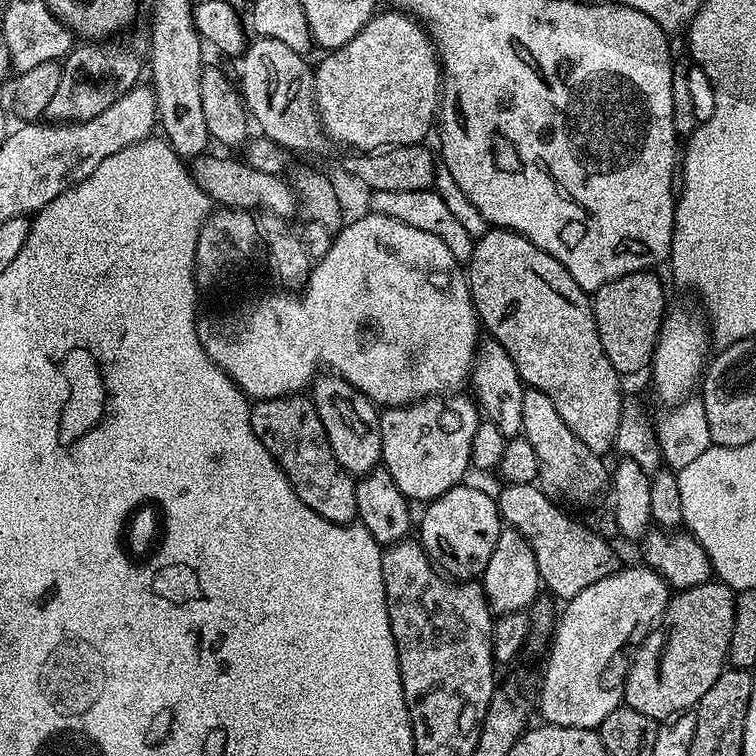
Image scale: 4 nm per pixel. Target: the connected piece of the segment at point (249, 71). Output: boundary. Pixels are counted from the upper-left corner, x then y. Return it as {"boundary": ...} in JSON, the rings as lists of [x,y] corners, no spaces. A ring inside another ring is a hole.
{"boundary":[[[261,36],[253,39],[245,47],[243,56],[239,57],[240,80],[238,87],[240,95],[244,97],[244,107],[248,109],[249,117],[260,127],[259,131],[269,139],[273,140],[278,147],[294,152],[312,152],[326,144],[326,137],[323,128],[320,127],[320,118],[316,114],[316,102],[312,95],[313,69],[301,53],[290,50],[283,42],[274,38]]]}

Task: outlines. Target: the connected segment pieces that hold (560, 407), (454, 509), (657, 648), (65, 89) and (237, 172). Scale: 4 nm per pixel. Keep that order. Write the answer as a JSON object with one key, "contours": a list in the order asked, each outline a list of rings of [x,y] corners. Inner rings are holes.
{"contours":[[[[493,227],[483,237],[477,239],[472,245],[472,256],[466,265],[466,275],[468,278],[468,289],[472,295],[472,304],[476,307],[477,317],[486,329],[487,335],[499,342],[506,350],[506,354],[514,362],[514,366],[518,370],[520,379],[524,381],[529,389],[536,389],[546,394],[550,401],[554,402],[554,407],[558,410],[558,414],[562,416],[563,422],[569,426],[570,430],[578,436],[595,453],[607,454],[613,451],[616,435],[618,434],[620,411],[622,405],[622,395],[620,396],[620,380],[621,377],[614,370],[614,366],[610,366],[610,358],[606,358],[606,350],[602,350],[602,342],[598,338],[598,326],[596,319],[592,313],[592,301],[589,293],[583,292],[578,286],[578,282],[574,282],[574,278],[570,278],[570,274],[561,266],[550,254],[546,254],[538,246],[534,246],[534,242],[530,242],[525,236],[520,236],[516,232],[509,232],[506,228]]],[[[468,483],[455,484],[446,490],[446,494],[431,501],[425,507],[428,509],[424,517],[418,520],[418,539],[424,553],[445,577],[456,582],[472,582],[483,577],[486,562],[490,562],[490,554],[494,554],[494,546],[502,531],[500,513],[496,511],[496,496]]],[[[709,582],[677,591],[669,599],[668,607],[658,623],[643,637],[640,649],[628,664],[624,693],[619,703],[630,706],[653,718],[667,718],[684,708],[691,708],[714,686],[718,674],[724,671],[730,646],[730,630],[734,630],[736,593],[725,584]]],[[[84,42],[73,47],[62,61],[62,82],[46,113],[52,122],[79,122],[89,120],[106,106],[110,106],[130,88],[137,87],[140,76],[140,60],[126,45],[116,42]]],[[[205,154],[195,157],[194,179],[196,185],[217,205],[241,210],[261,208],[263,211],[273,212],[276,216],[285,218],[290,218],[290,215],[293,214],[294,216],[297,213],[296,192],[287,179],[281,175],[263,173],[260,170],[252,169],[251,166],[239,159],[238,161],[223,160],[220,156],[212,155]],[[259,204],[261,205],[259,206]]]]}

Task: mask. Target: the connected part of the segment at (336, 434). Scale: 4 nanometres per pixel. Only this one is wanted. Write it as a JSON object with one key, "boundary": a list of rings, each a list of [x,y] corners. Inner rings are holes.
{"boundary":[[[320,374],[310,385],[310,399],[322,418],[334,458],[353,478],[361,478],[381,463],[380,412],[377,405],[363,396],[350,382],[335,374]]]}

